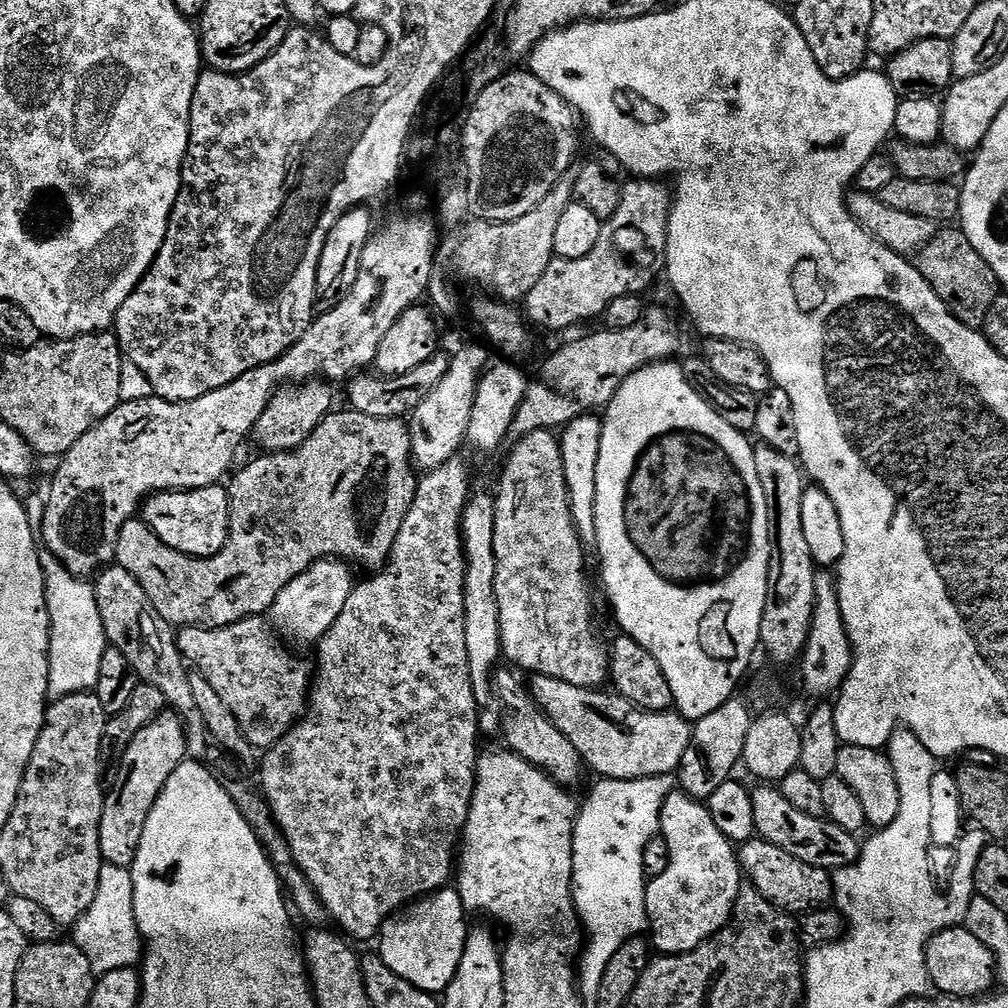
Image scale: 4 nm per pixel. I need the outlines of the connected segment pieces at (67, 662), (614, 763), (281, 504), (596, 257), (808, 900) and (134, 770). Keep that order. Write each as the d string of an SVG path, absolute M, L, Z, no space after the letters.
M46 550L41 551L40 565L50 618L48 695L55 698L93 691L98 682L98 669L102 666L102 654L110 646L102 626L102 616L98 614L96 589L87 579L70 574Z
M533 675L530 691L554 726L570 738L585 765L605 780L672 776L692 741L693 725L675 710L643 712L611 691L570 686L570 682L549 676Z
M351 410L329 412L322 423L316 427L314 434L310 434L310 438L306 438L306 442L302 442L302 446L298 446L293 452L260 454L257 460L250 461L236 477L234 476L226 484L228 489L228 537L226 546L218 554L203 558L182 554L178 550L166 546L166 542L162 542L162 538L158 538L158 534L154 534L154 530L150 530L150 526L146 526L139 518L128 520L126 526L122 526L122 534L118 534L115 563L122 570L134 574L138 586L142 586L142 590L146 590L146 598L150 598L154 610L158 610L158 614L168 624L189 628L221 628L230 626L234 622L242 622L251 616L264 616L271 609L274 598L278 598L278 594L282 594L282 590L286 590L286 586L290 586L290 582L294 582L294 578L298 578L298 574L302 574L319 560L343 560L345 564L355 566L357 569L359 569L358 567L372 568L368 570L383 568L388 563L388 555L391 554L394 542L402 530L402 522L414 502L418 483L418 476L412 463L412 447L410 446L407 423L403 419L370 418L366 414Z
M632 178L629 179L629 184L626 183L621 187L620 190L620 201L618 202L618 210L614 210L614 214L610 217L610 219L603 221L600 233L598 234L598 243L594 246L594 250L590 250L590 254L586 254L586 258L574 258L573 260L561 260L559 258L554 258L550 262L550 266L546 266L546 274L542 274L542 278L538 278L538 283L534 286L534 290L530 290L530 294L528 296L525 296L522 301L522 312L523 315L526 317L527 323L529 325L537 324L540 328L545 328L548 332L560 332L563 330L563 328L572 328L575 326L575 324L580 324L583 322L583 320L592 320L595 318L603 317L604 311L606 310L606 306L610 306L610 302L614 302L614 298L622 298L623 296L640 296L641 294L644 294L644 291L647 290L648 287L651 286L652 283L656 280L656 275L661 275L662 272L662 265L665 263L666 260L666 253L668 250L668 215L670 214L670 210L672 209L672 202L674 199L673 193L670 191L669 185L668 188L666 185L667 183L661 182L659 179L656 178Z
M753 838L739 845L740 870L747 883L766 898L775 908L785 914L803 914L813 908L831 905L834 900L832 890L833 873L827 868L810 866L802 862L802 858L794 858L794 854L786 854L778 846L768 840Z
M166 710L154 722L142 726L138 734L126 746L126 754L119 768L114 773L112 788L107 789L100 823L100 849L105 864L113 864L131 869L134 858L138 854L138 846L142 842L142 830L146 830L146 818L150 818L150 810L154 810L154 802L162 794L166 782L170 782L170 774L178 770L188 756L184 721L179 716Z

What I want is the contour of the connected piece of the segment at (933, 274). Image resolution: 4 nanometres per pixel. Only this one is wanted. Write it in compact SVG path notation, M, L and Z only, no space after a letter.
M956 226L941 227L936 237L926 242L926 246L922 246L922 250L916 253L914 263L922 278L930 282L934 294L942 298L948 311L953 312L966 326L983 329L986 310L1001 295L1002 289L994 270L990 270L986 258L982 258L982 254L970 246L970 238L966 238L963 230Z

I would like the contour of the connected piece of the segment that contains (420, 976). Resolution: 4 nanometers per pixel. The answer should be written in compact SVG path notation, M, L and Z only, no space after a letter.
M445 886L431 896L425 896L391 915L380 927L378 955L384 959L386 966L398 974L398 978L406 978L414 986L433 994L443 994L450 986L450 978L454 978L454 970L458 970L458 962L462 962L462 950L466 946L466 938L470 927L464 921L466 909L455 887Z

